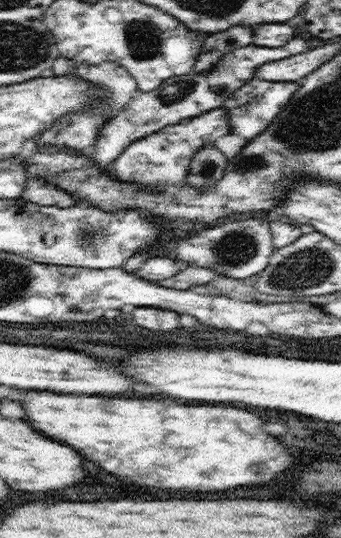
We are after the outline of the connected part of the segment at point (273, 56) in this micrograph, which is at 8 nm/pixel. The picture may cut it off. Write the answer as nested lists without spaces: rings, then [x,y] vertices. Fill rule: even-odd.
[[[296,35],[292,41],[283,46],[268,47],[252,43],[223,54],[219,65],[216,65],[216,69],[212,69],[210,73],[191,73],[170,77],[151,92],[137,89],[132,93],[128,103],[122,109],[118,108],[103,125],[103,128],[100,128],[95,150],[90,156],[99,167],[111,168],[113,161],[133,141],[146,137],[167,125],[179,123],[186,117],[198,117],[203,113],[208,113],[211,109],[222,107],[227,97],[230,97],[237,89],[240,89],[244,82],[250,81],[255,76],[256,68],[271,61],[304,53],[309,49],[307,40],[304,40],[301,35]]]

